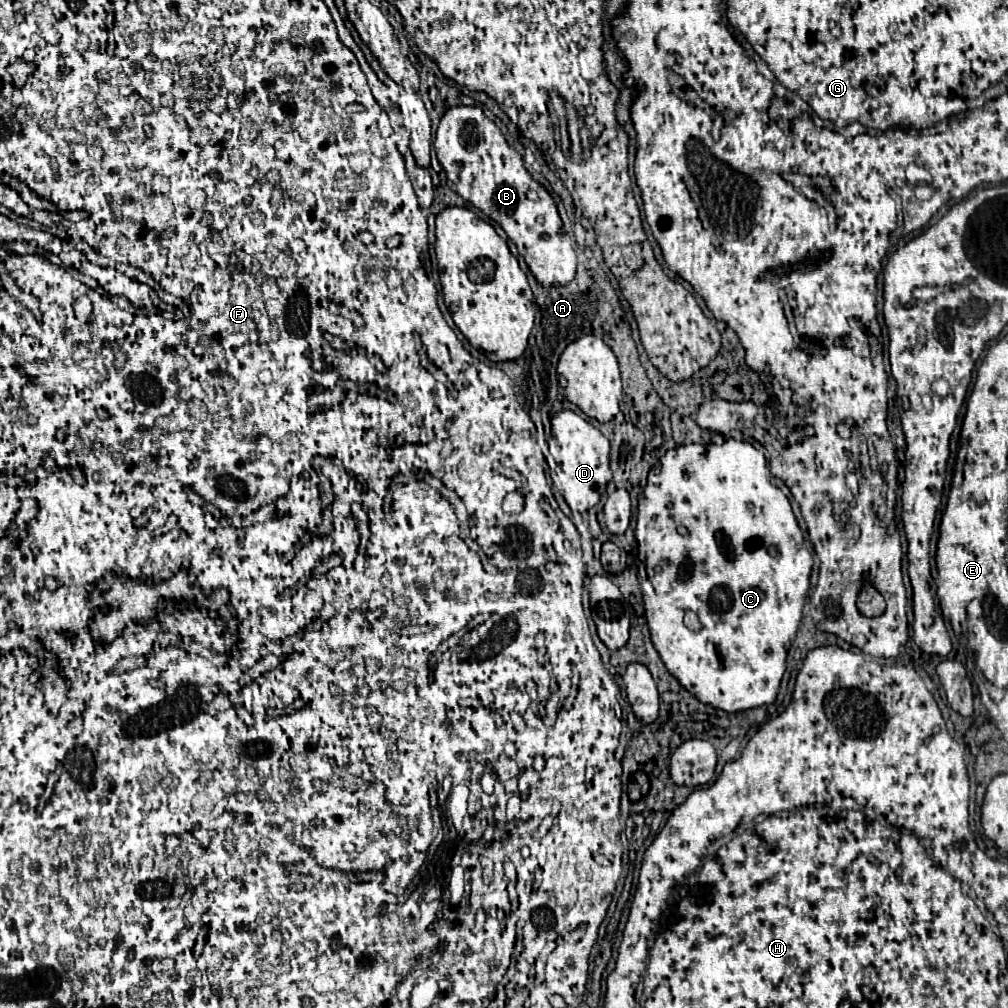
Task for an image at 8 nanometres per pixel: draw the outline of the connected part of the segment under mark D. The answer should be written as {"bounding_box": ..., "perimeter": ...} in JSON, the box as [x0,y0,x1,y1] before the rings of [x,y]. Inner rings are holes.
{"bounding_box":[548,410,612,512],"perimeter":[[[562,410],[551,418],[552,434],[548,438],[549,451],[556,462],[556,470],[550,472],[556,490],[564,496],[570,510],[586,512],[600,502],[606,484],[612,480],[612,470],[608,466],[610,442],[608,438],[590,422],[572,410]]]}

